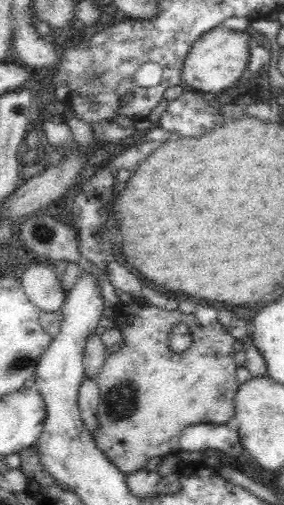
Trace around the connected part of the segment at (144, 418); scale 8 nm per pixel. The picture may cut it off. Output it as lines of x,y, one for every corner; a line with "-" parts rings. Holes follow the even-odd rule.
131,301
130,303
118,302
113,305
113,318
115,325
122,332
124,339
124,346
111,355
106,356
106,361
97,375
97,379
101,382
102,394
100,395
100,403
96,409
96,431
90,431
97,449
104,453
104,456
111,461
111,463
122,473
130,474
134,471
146,467
147,461
154,457
166,456
167,454
179,453
179,439
182,430
189,425
194,424
212,424
212,425
231,425
234,423
235,417
235,395
238,391
240,383
236,380
236,369
238,365
234,362
234,343
235,339
222,327
217,320
213,321
208,327
200,328
196,324
194,314
184,314
179,309
170,311
163,310
154,306
143,305
138,301
-
179,324
186,324
189,333
191,334
191,345
185,351
176,353
170,350
168,346
168,336

